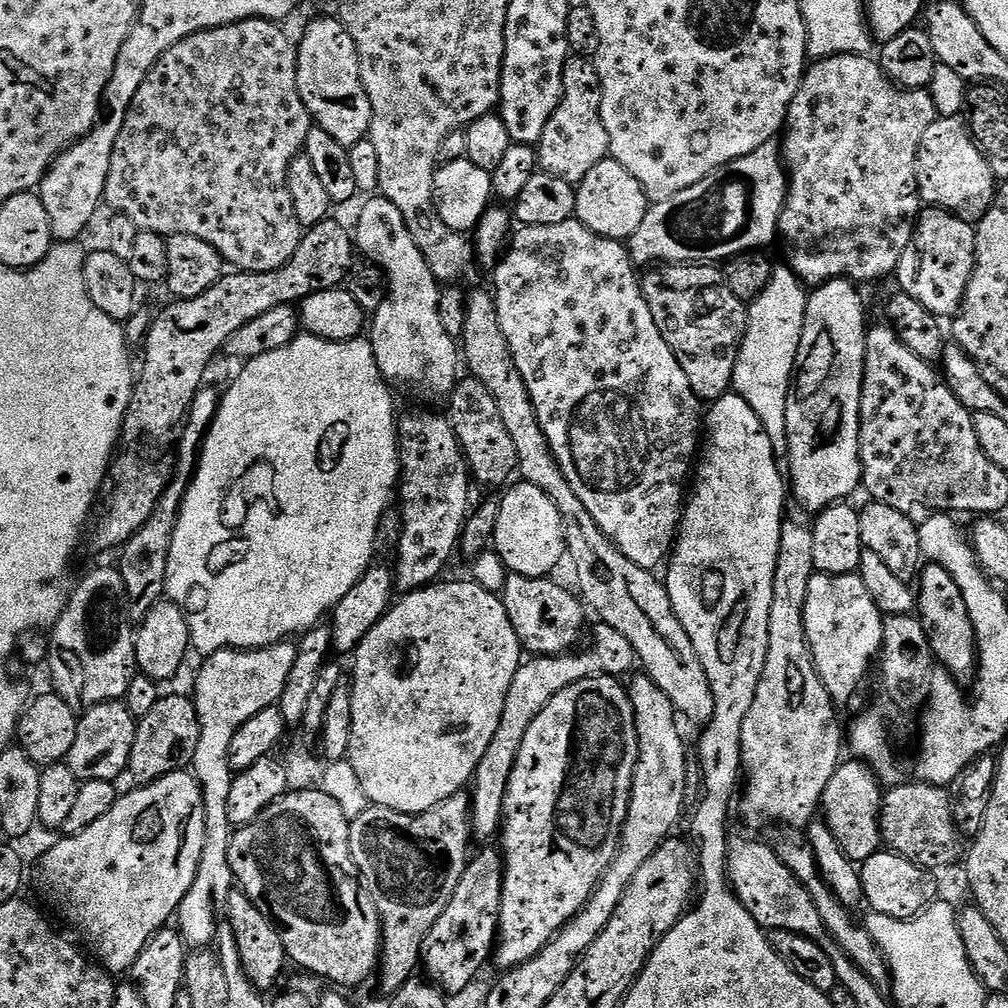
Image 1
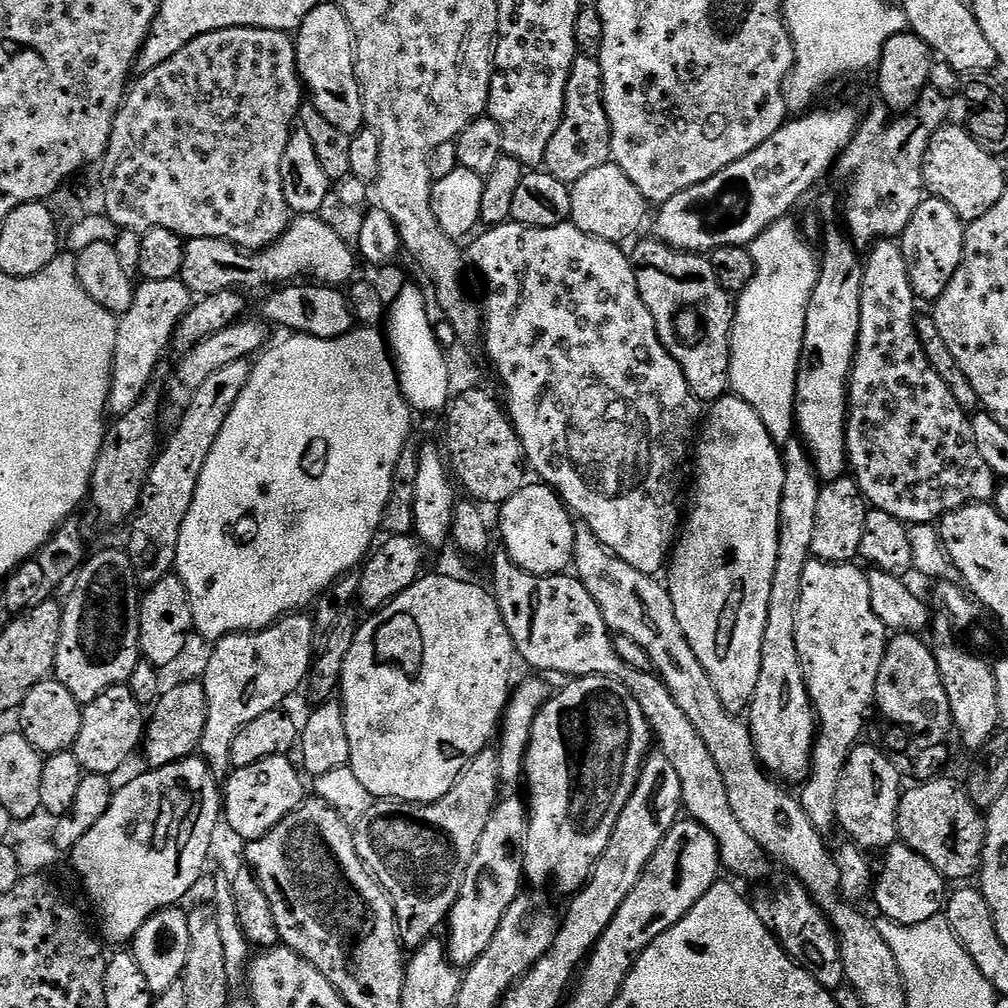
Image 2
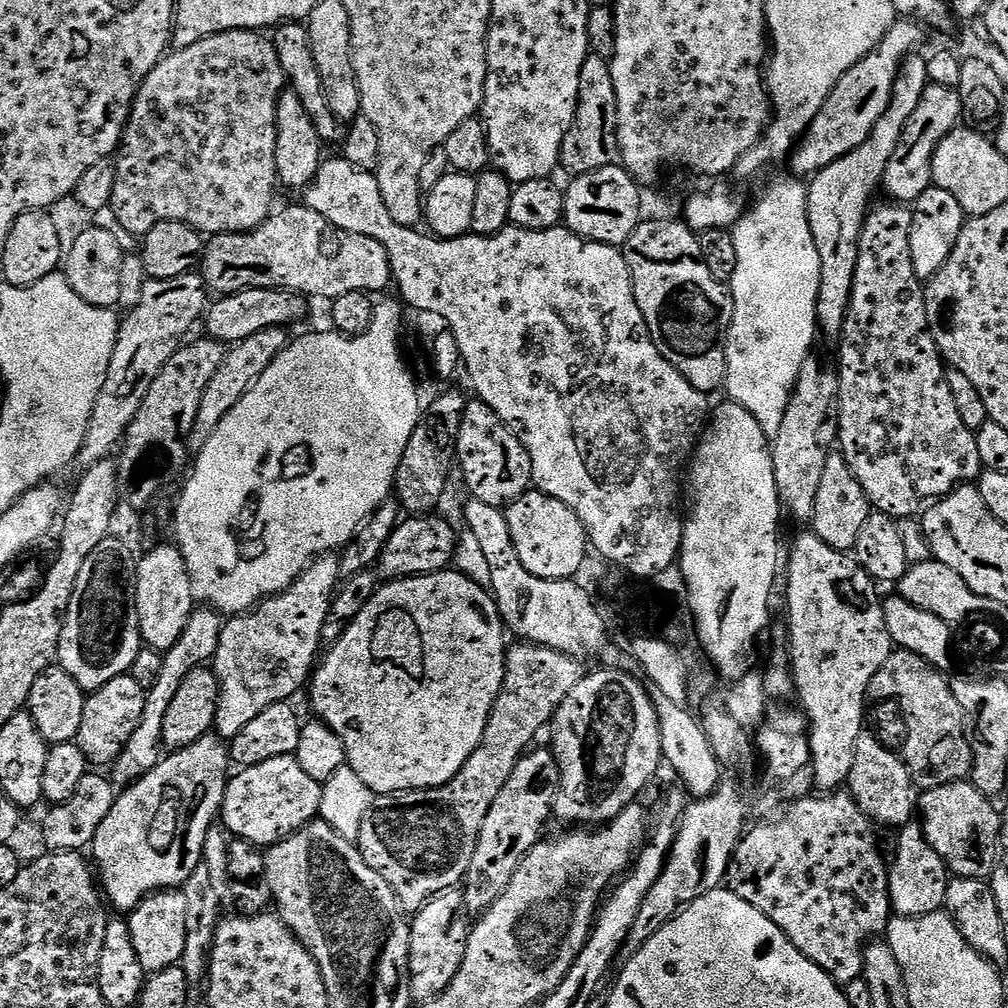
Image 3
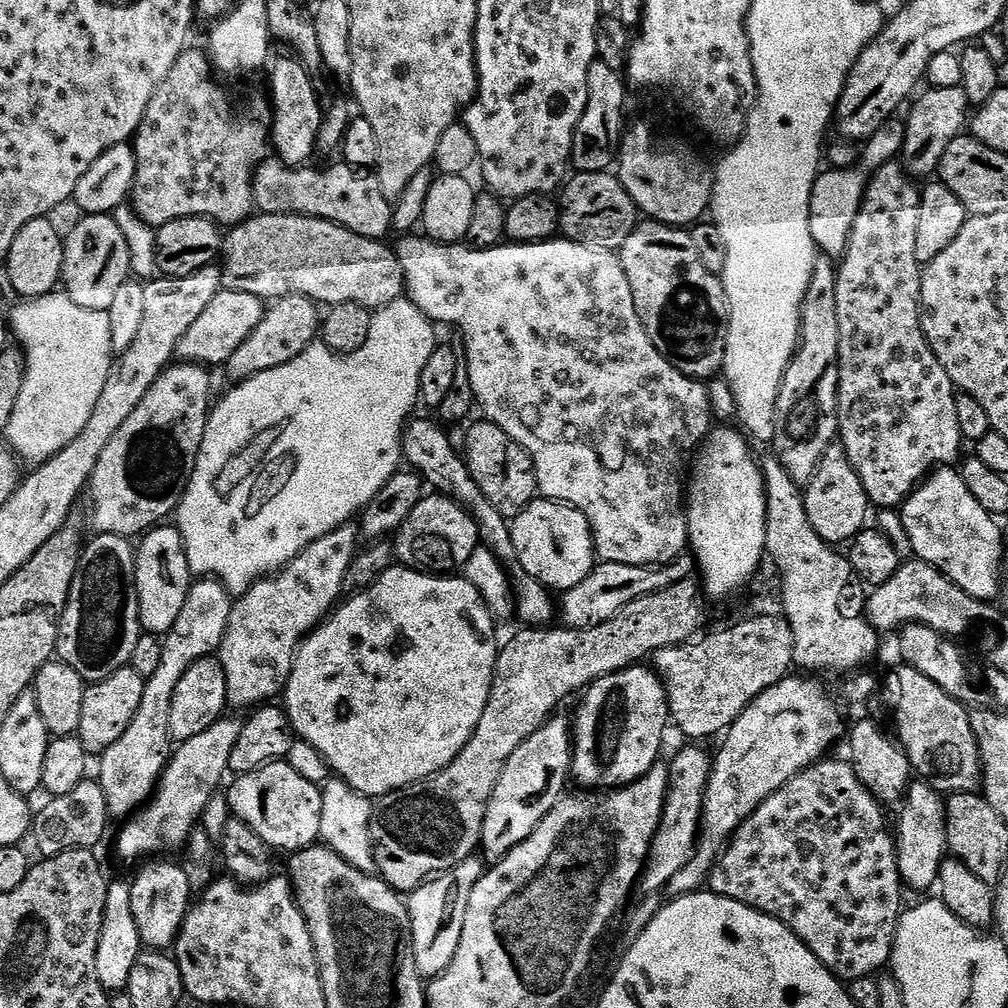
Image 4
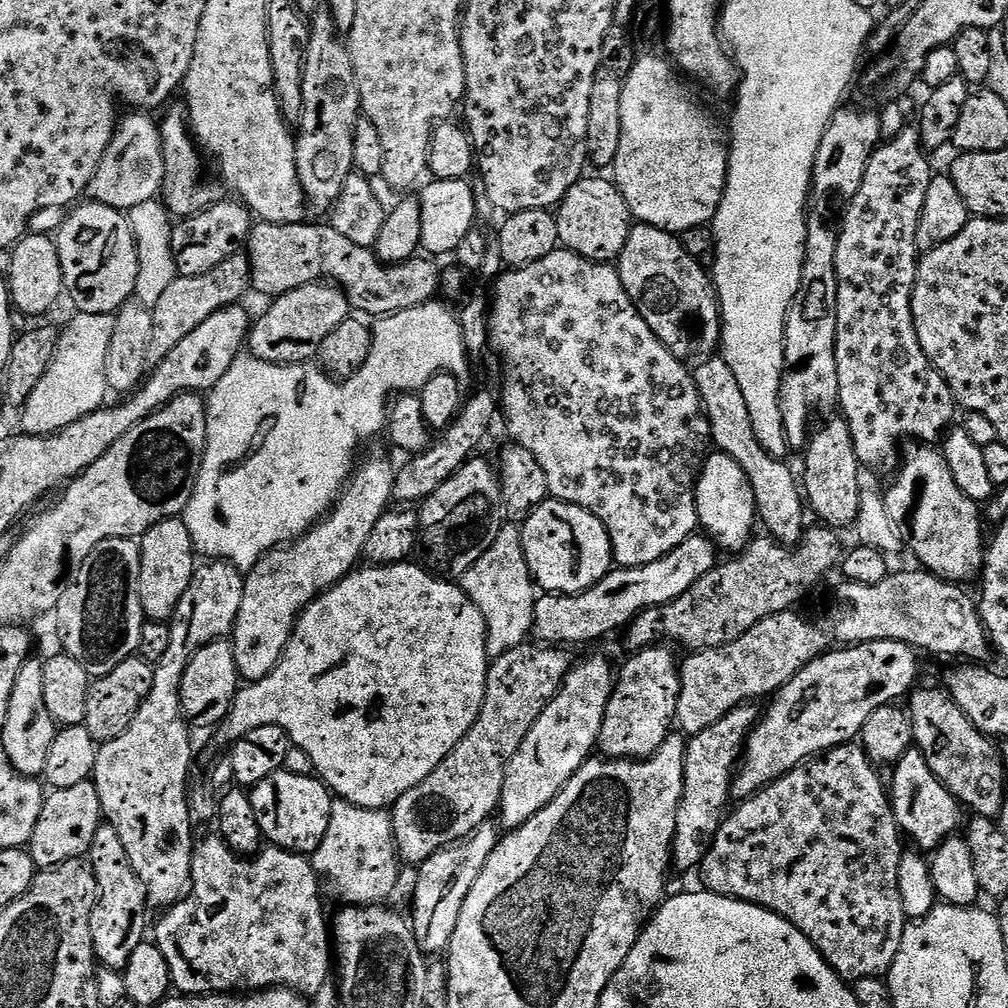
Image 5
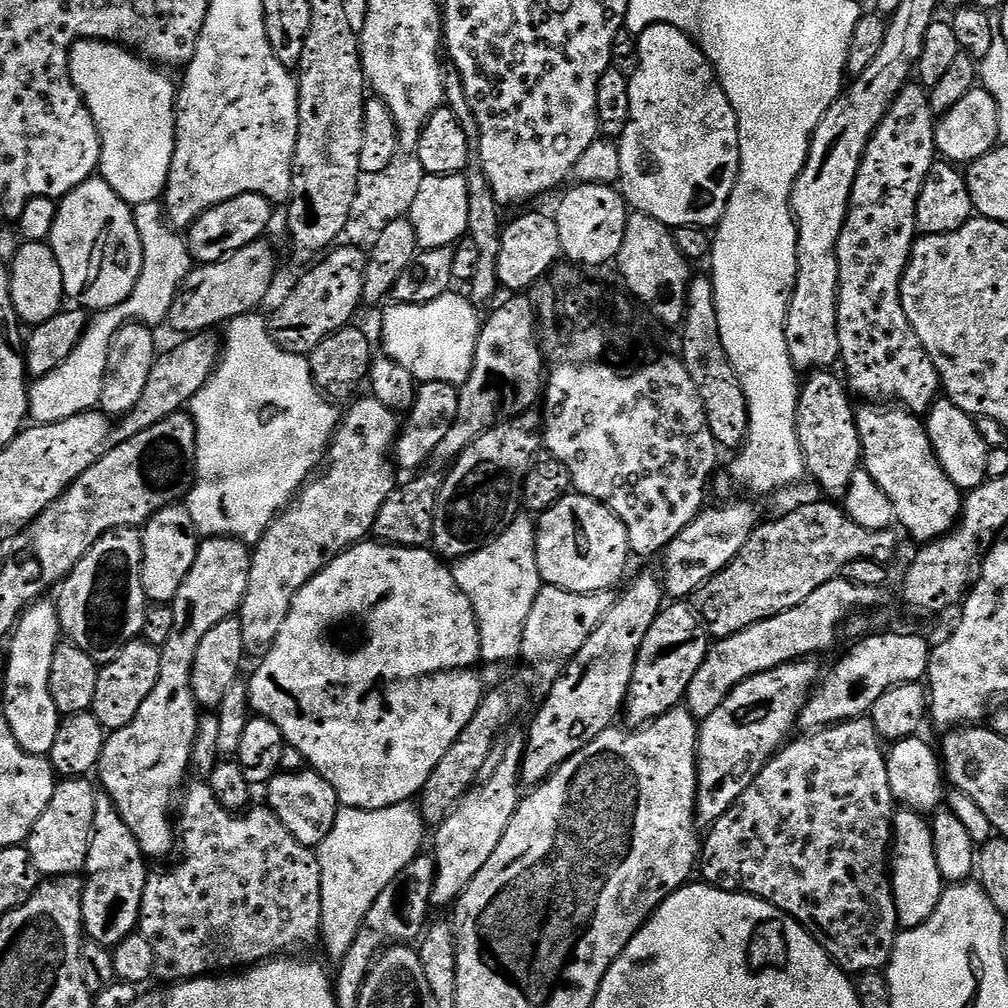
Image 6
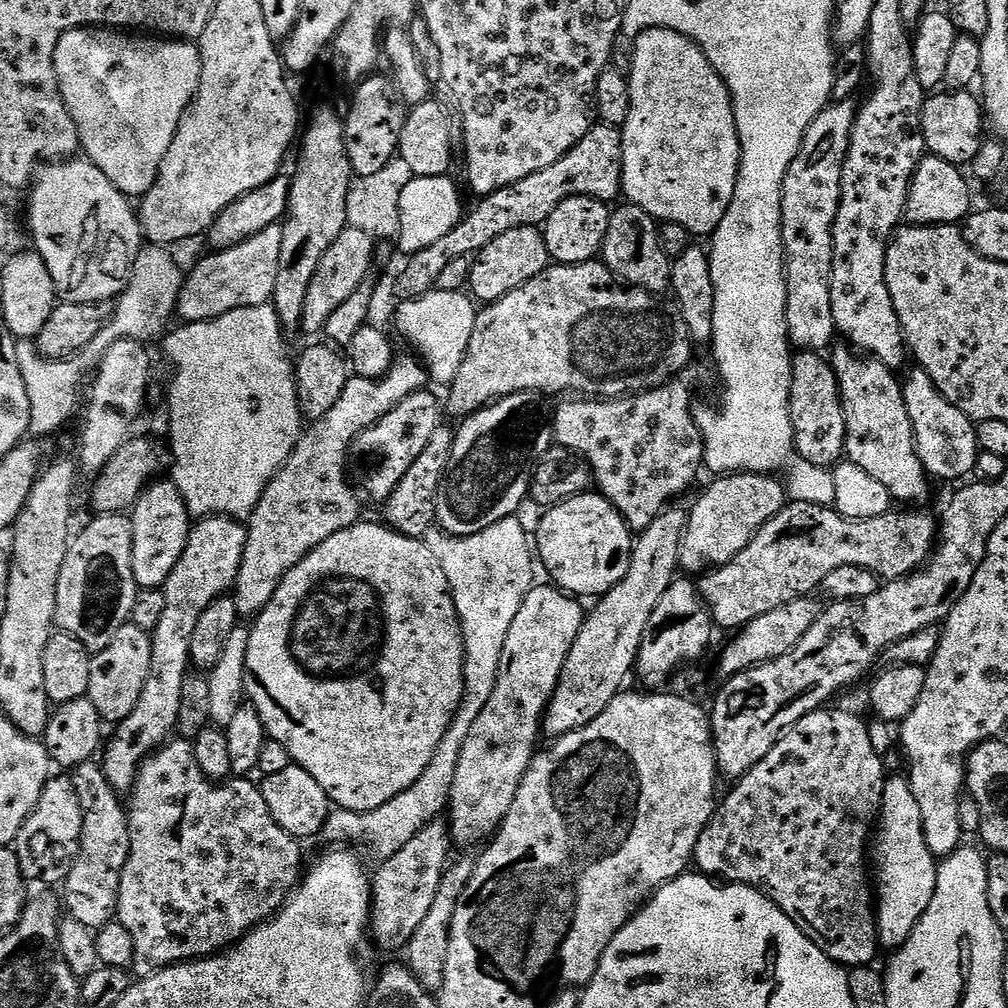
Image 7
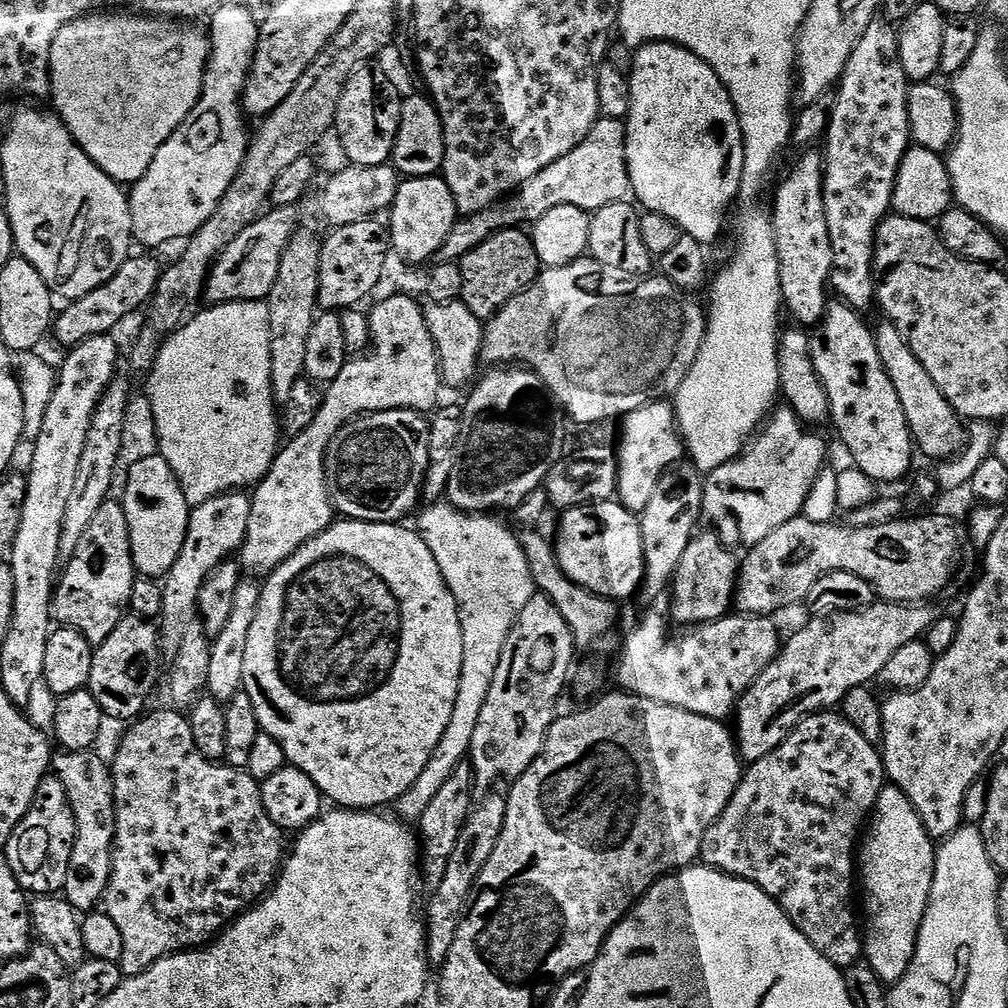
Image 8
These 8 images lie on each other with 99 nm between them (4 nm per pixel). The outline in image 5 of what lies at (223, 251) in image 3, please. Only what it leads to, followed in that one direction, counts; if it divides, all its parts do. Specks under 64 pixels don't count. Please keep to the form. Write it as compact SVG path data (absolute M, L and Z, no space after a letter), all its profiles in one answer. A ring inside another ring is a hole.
M263 222L253 223L251 232L246 243L246 255L248 265L252 271L250 281L253 289L257 288L262 295L267 298L275 298L294 290L298 286L317 283L323 277L325 281L337 285L341 292L348 298L349 305L356 308L365 317L376 316L383 318L392 315L393 312L410 310L419 304L426 304L437 299L436 290L441 286L442 272L436 269L437 261L432 258L425 258L417 254L411 260L403 260L401 264L383 264L376 257L372 248L363 248L350 242L350 238L338 234L338 230L333 228L331 223L308 224L266 224Z

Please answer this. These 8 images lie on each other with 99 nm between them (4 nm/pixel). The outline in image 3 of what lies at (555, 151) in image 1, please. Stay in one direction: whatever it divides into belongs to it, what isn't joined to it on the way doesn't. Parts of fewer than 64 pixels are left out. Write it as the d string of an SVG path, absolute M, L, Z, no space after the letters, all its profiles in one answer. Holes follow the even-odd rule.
M591 54L582 62L582 74L578 74L578 106L574 122L560 147L560 168L575 178L594 170L611 168L620 160L618 146L618 106L614 94L612 66L601 56Z

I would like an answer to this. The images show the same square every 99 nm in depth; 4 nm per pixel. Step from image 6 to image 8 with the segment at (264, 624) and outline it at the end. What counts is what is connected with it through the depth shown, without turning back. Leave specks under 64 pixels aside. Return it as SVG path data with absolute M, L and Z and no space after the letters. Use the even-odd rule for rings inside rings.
M399 294L386 301L375 303L371 308L372 312L367 313L369 322L369 334L371 336L370 351L367 354L361 355L359 358L349 359L345 364L342 374L338 374L338 378L332 380L332 383L327 385L326 395L320 401L320 409L314 418L314 422L310 422L310 426L305 432L291 437L287 441L288 445L281 447L276 453L276 458L273 460L270 470L264 475L263 480L255 485L254 491L251 493L250 499L252 502L252 510L250 512L250 526L248 533L244 539L244 544L240 547L238 553L238 564L241 569L249 577L252 578L266 578L278 566L282 566L285 562L291 559L292 555L296 553L301 547L307 545L309 541L315 540L319 532L325 532L334 520L334 509L332 507L332 500L328 497L328 480L324 476L324 455L328 452L328 447L332 439L340 433L340 429L345 424L362 416L367 416L370 412L385 412L386 410L394 410L401 407L405 402L412 402L408 400L432 400L439 394L440 388L442 389L442 377L440 375L440 356L436 353L435 338L430 334L428 329L428 318L425 309L420 309L420 304L414 297L408 296L409 294Z

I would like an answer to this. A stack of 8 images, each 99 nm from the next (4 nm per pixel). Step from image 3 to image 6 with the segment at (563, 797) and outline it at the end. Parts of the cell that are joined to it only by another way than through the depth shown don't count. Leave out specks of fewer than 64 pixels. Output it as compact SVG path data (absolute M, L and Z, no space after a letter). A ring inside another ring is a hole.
M672 602L669 608L667 605L654 618L644 633L640 649L636 651L632 677L628 679L626 703L623 705L632 723L629 725L647 724L649 720L655 720L657 716L677 707L687 697L690 678L694 678L698 666L702 666L709 647L709 637L696 612L684 602Z

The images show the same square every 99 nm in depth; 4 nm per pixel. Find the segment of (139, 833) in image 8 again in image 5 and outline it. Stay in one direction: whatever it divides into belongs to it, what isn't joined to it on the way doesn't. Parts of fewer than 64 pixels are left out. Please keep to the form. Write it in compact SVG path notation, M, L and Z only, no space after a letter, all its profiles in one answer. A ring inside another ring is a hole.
M219 835L208 836L201 844L199 841L192 849L192 887L188 895L167 909L156 924L154 942L170 966L173 989L185 996L269 988L286 988L308 998L318 995L334 962L330 920L324 917L320 884L321 877L312 869L311 859L295 850L264 846L255 856L242 858Z

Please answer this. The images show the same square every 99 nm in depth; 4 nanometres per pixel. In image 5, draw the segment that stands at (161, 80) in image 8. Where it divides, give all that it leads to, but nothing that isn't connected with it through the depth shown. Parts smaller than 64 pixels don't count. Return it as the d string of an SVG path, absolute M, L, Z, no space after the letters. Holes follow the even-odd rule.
M132 114L119 121L116 132L108 143L108 149L90 178L86 193L89 201L105 204L111 208L129 210L147 200L156 200L163 187L164 155L160 145L160 129L157 121L151 120L148 114Z

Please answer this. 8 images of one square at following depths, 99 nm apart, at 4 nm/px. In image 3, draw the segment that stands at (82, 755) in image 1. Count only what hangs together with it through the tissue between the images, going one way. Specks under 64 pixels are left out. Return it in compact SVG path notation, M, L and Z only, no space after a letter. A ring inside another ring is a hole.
M125 674L106 682L98 691L91 693L85 699L82 710L82 726L78 729L75 743L82 750L89 765L110 766L122 754L126 742L130 742L134 730L142 722L142 710L146 710L146 698L148 693L130 674Z

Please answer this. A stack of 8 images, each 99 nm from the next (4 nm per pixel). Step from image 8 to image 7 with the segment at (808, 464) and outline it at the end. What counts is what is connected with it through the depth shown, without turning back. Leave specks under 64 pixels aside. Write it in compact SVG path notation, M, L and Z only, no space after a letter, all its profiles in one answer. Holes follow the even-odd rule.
M742 472L724 474L713 480L716 481L697 498L696 505L688 512L688 529L684 531L684 541L680 547L680 568L683 571L703 573L713 566L729 564L756 537L756 531L770 518L777 516L786 503L785 485L772 474Z

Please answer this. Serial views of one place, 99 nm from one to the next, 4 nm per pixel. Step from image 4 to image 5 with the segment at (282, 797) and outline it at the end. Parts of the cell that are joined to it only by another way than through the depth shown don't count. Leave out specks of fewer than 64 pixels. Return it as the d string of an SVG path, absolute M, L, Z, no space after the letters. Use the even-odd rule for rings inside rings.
M283 770L270 774L270 778L262 778L250 789L254 814L258 814L258 826L262 830L264 840L277 848L295 850L301 854L311 854L322 846L322 838L326 838L326 826L330 826L330 810L334 799L327 784L315 775L299 776Z

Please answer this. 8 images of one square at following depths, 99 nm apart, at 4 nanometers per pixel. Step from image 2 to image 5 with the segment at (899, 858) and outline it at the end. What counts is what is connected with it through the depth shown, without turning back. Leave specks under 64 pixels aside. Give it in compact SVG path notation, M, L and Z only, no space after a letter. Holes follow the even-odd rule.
M907 759L900 760L891 769L892 784L890 780L890 799L896 825L901 833L913 840L915 847L921 853L931 853L943 840L959 833L966 820L966 812L959 800L942 786L942 782L927 768L919 766L908 776ZM965 815L965 816L964 816ZM961 823L961 824L960 824ZM960 828L960 829L959 829Z

